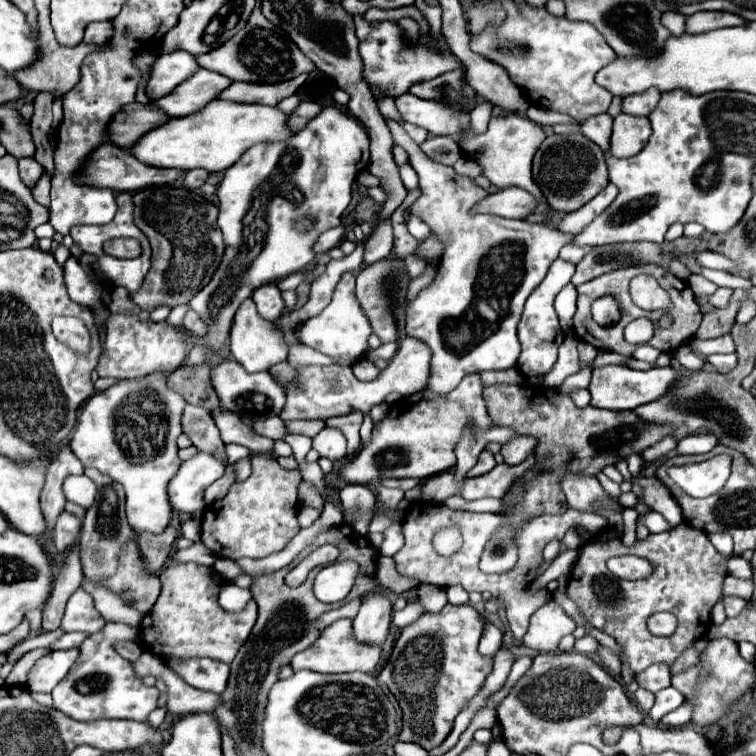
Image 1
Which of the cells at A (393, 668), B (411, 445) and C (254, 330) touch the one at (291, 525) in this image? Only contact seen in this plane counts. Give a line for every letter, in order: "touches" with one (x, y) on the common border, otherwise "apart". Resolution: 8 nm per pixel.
A: apart
B: apart
C: apart

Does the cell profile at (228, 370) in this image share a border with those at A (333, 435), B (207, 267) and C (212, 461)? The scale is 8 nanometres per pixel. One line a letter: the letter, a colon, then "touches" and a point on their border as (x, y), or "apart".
A: apart
B: apart
C: apart

